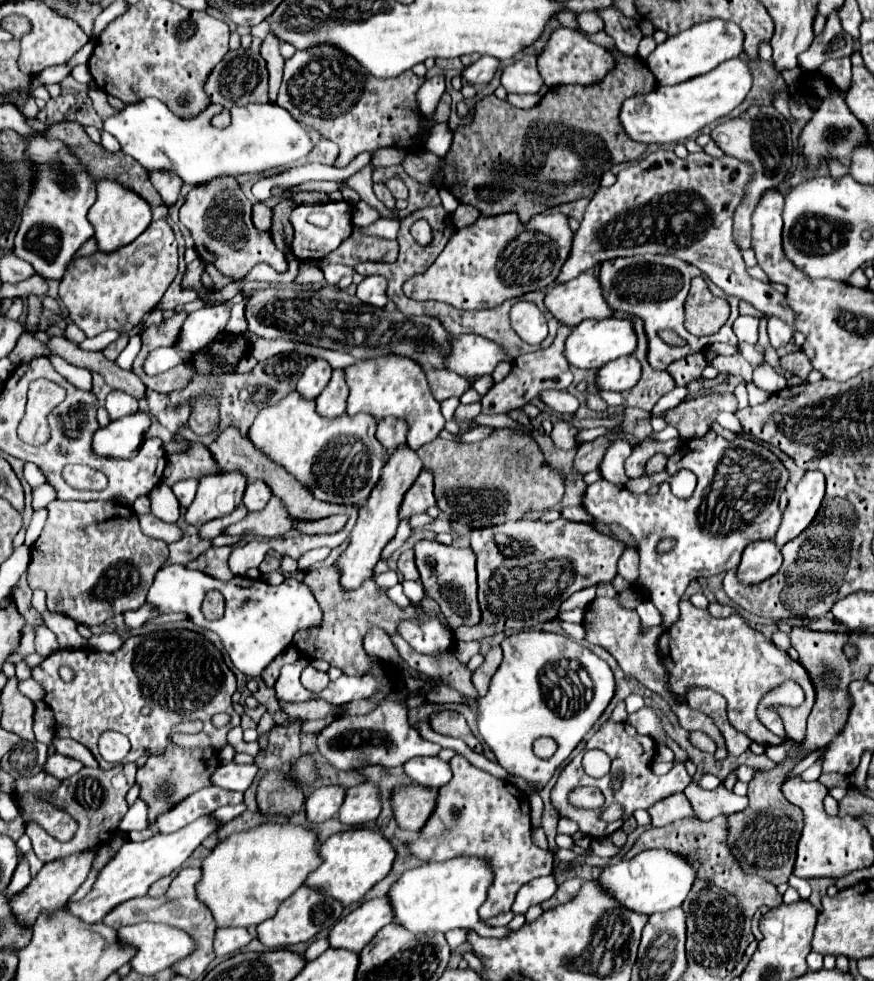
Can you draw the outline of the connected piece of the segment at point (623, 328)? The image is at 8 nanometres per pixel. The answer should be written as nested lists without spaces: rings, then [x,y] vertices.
[[[604,318],[604,320],[584,320],[572,326],[570,336],[564,344],[564,356],[570,366],[576,368],[600,368],[610,360],[632,354],[636,348],[636,334],[630,318]]]

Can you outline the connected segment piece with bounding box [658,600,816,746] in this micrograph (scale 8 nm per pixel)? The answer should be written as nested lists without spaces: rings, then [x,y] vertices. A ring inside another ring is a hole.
[[[682,600],[680,620],[664,630],[658,640],[658,654],[670,674],[670,690],[678,698],[686,696],[690,686],[704,686],[722,694],[728,702],[730,724],[746,734],[752,742],[760,744],[778,744],[778,738],[758,720],[756,708],[764,694],[778,688],[786,680],[794,680],[806,692],[806,698],[814,698],[814,684],[808,670],[792,660],[784,650],[764,638],[762,632],[750,628],[740,614],[730,614],[728,618],[714,618],[708,610],[692,606],[688,600]]]

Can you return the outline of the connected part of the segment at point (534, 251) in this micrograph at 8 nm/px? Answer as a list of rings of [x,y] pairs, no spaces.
[[[498,214],[498,216],[480,216],[474,224],[466,228],[458,228],[446,248],[440,252],[436,262],[426,270],[426,274],[416,274],[406,282],[404,290],[406,296],[416,298],[416,300],[440,300],[448,302],[456,308],[462,310],[484,310],[484,308],[494,308],[502,304],[508,298],[522,296],[526,292],[534,290],[544,290],[552,286],[568,260],[570,246],[572,246],[574,232],[568,226],[568,216],[566,214],[538,214],[534,216],[528,224],[520,222],[518,214]]]

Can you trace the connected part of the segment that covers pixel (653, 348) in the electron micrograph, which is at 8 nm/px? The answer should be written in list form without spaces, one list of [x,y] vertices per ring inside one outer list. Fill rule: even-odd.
[[[632,256],[632,258],[616,258],[616,260],[606,260],[600,264],[600,286],[602,286],[602,296],[604,300],[610,304],[610,308],[618,314],[628,314],[628,316],[638,316],[644,320],[644,330],[646,330],[646,338],[648,338],[648,364],[664,370],[670,362],[680,360],[688,354],[700,352],[704,348],[708,348],[714,342],[726,342],[736,346],[736,336],[732,332],[732,322],[738,318],[738,298],[728,296],[722,288],[718,288],[716,284],[708,284],[712,294],[726,298],[732,306],[732,314],[730,314],[730,322],[726,322],[720,332],[712,334],[712,336],[692,336],[686,328],[684,328],[684,316],[686,316],[686,296],[688,296],[688,288],[690,288],[690,280],[694,276],[704,276],[702,270],[698,270],[696,266],[688,266],[686,262],[674,258],[674,256]],[[660,330],[674,330],[686,344],[684,346],[670,346],[660,338]]]

